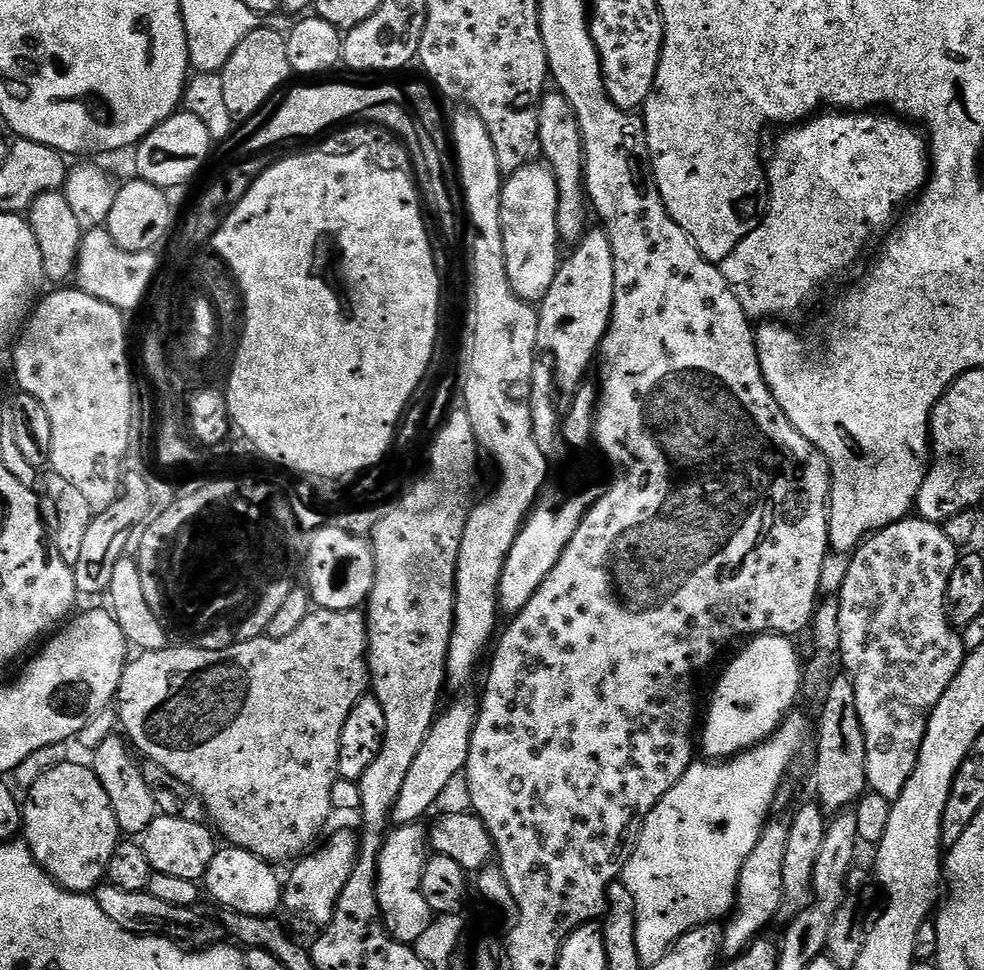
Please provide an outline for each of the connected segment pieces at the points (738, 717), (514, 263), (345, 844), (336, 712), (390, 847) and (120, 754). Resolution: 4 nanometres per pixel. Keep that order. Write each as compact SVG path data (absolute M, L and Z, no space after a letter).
M765 634L751 637L743 645L744 649L729 662L712 692L712 701L708 704L708 717L703 717L702 731L698 736L698 744L704 747L705 757L719 762L763 744L788 719L790 713L797 707L796 699L802 693L802 660L796 653L796 648L787 636Z
M533 162L522 166L522 170L514 170L514 174L510 174L501 183L500 186L500 213L502 214L502 250L506 250L506 276L510 278L510 286L516 294L524 301L531 304L539 304L544 300L546 294L550 290L550 285L554 283L556 272L562 263L562 241L560 239L560 231L558 230L558 202L560 201L560 187L556 181L556 175L553 174L551 167L544 162Z
M340 828L322 844L291 865L292 873L289 874L288 880L286 876L282 884L282 904L294 915L301 916L312 924L326 926L332 921L338 898L354 870L360 853L360 841L355 831L352 833L348 828Z
M316 608L309 612L307 618L291 634L286 634L286 638L270 638L265 634L224 650L169 646L157 652L140 652L137 657L137 660L136 657L129 659L124 667L120 690L115 698L115 703L120 704L118 724L123 735L130 741L131 747L141 757L153 760L158 766L162 766L162 770L170 770L174 778L186 782L186 786L193 788L198 798L202 798L207 819L211 821L215 831L221 837L224 835L228 839L225 841L231 847L246 850L273 866L280 866L283 860L292 862L303 857L317 843L316 835L323 830L328 815L333 815L332 791L334 782L340 774L338 738L342 738L342 726L346 726L346 718L350 718L350 710L354 710L354 706L370 688L367 662L368 622L365 613L354 608L350 610Z
M423 823L396 826L385 835L376 867L376 897L388 932L400 943L409 946L415 945L416 940L426 934L426 926L430 926L434 915L426 898L422 898L420 889L425 863L426 828Z
M120 734L110 735L95 748L91 756L91 770L98 778L98 782L102 782L106 798L110 798L110 806L114 810L114 818L121 833L128 838L143 836L146 826L154 822L158 813L154 797L150 794L150 786L146 786L146 778L142 778L141 761L134 755L129 741Z

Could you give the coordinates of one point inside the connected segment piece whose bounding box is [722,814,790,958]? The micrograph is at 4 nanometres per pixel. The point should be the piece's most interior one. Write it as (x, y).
(759, 896)

